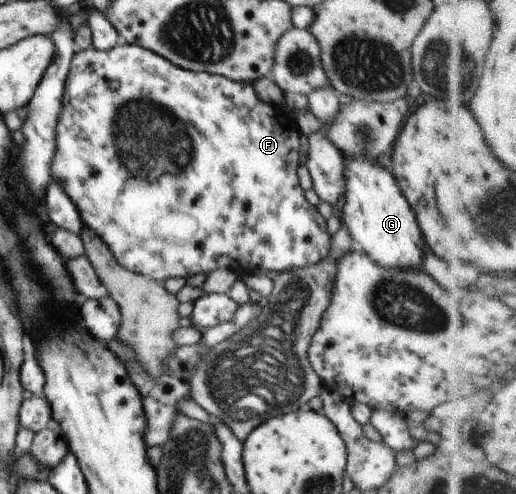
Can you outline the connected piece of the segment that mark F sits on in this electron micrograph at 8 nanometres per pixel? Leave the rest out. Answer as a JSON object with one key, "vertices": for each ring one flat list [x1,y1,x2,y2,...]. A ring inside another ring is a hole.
{"vertices":[[122,41,107,51,95,50,93,47,87,48,87,50,77,49,70,63,62,102,63,108,59,116,59,124,57,124,56,152,53,156,53,164,51,164,53,179,65,188,67,196,77,208,82,223,87,224,109,246,117,263,125,266,130,272,147,276,161,284,169,278,187,279,200,272,209,275,219,268,229,268,241,278,253,269,281,273,294,267,311,266,325,260,325,256,329,254,332,236,327,231,327,219,323,218,316,208,309,204,304,196,305,190,301,189,298,180,300,127,296,119,293,120,282,107,265,104,259,100,251,83,236,82,207,72,184,70,155,52,146,50,137,44,128,44],[183,126,189,134,187,156,185,156],[191,146,193,146,193,162,191,162,193,168,183,170,185,164,191,160],[165,150,169,150,167,172,171,172,171,174,165,174,165,170,163,170]]}

